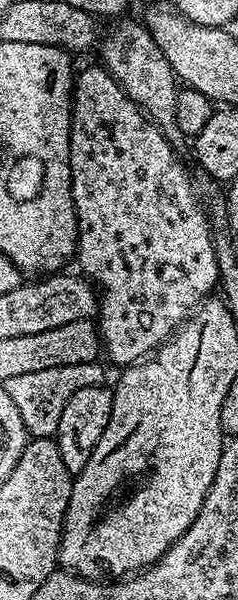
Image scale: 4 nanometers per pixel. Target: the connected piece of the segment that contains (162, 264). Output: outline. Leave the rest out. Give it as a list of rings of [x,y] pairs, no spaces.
[[[101,66],[86,68],[74,77],[74,95],[70,105],[70,185],[74,209],[78,219],[78,250],[76,264],[80,267],[81,275],[96,285],[100,293],[96,316],[96,331],[100,337],[104,356],[114,364],[129,366],[139,363],[143,358],[165,344],[174,332],[194,313],[194,309],[211,295],[210,292],[219,287],[218,267],[214,253],[214,232],[210,217],[198,205],[198,196],[194,193],[194,184],[190,181],[190,172],[178,161],[175,145],[164,138],[164,134],[147,117],[146,113],[128,98],[128,94],[110,77],[110,73]]]

